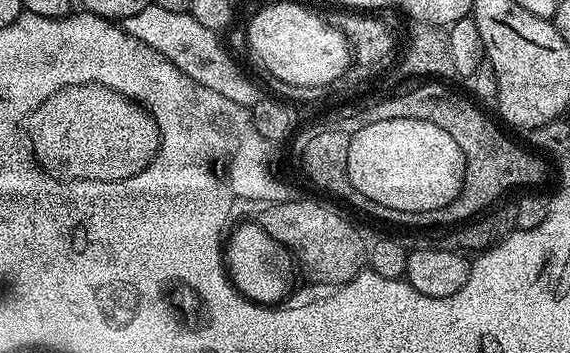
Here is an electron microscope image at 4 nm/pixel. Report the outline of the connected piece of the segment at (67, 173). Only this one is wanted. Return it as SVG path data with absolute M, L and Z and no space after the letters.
M81 85L56 92L24 118L24 137L46 174L62 182L119 182L126 178L126 146L134 138L134 122L154 119L132 98L101 85Z

